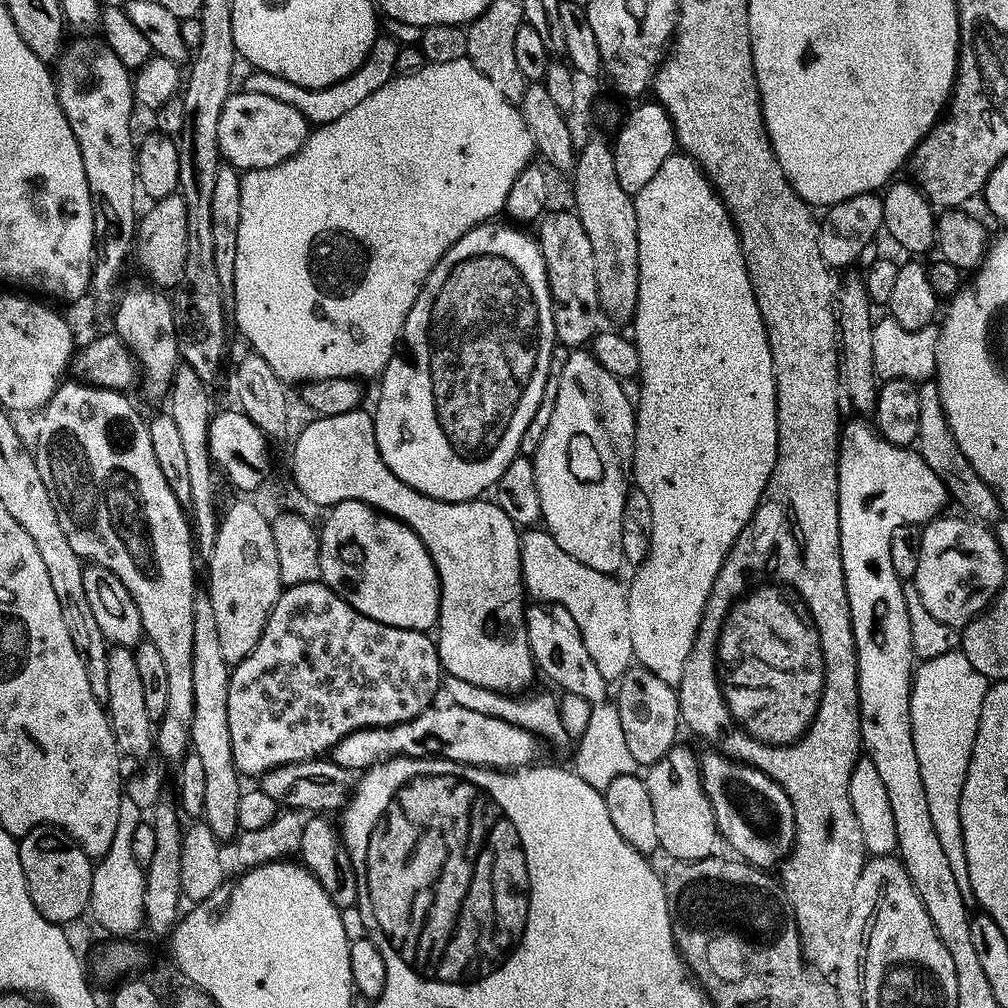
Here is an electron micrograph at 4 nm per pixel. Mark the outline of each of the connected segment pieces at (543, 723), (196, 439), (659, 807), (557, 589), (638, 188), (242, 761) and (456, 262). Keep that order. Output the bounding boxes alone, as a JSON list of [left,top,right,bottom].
[[446,679,574,752],[168,365,219,558],[646,746,718,862],[520,530,636,682],[614,102,678,198],[230,582,442,778],[374,222,558,504]]

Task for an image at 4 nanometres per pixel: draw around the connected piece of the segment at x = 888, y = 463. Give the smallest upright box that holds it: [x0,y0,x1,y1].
[840,423,950,700]

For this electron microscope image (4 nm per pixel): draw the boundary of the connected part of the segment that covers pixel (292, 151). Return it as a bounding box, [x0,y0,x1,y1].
[218,92,310,174]

